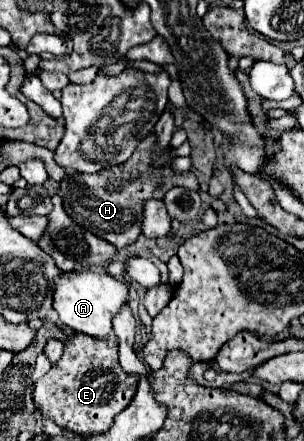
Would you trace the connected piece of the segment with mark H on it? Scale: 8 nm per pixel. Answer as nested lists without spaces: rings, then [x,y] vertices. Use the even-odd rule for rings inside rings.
[[[147,136],[139,148],[133,152],[127,164],[119,164],[115,168],[105,168],[95,174],[73,174],[61,182],[61,198],[67,214],[85,230],[95,236],[107,240],[115,248],[123,248],[133,244],[141,234],[143,220],[143,204],[151,198],[163,198],[171,188],[183,186],[189,190],[199,190],[197,178],[191,172],[175,174],[167,166],[155,168],[151,166],[151,152],[155,146],[155,136]]]

